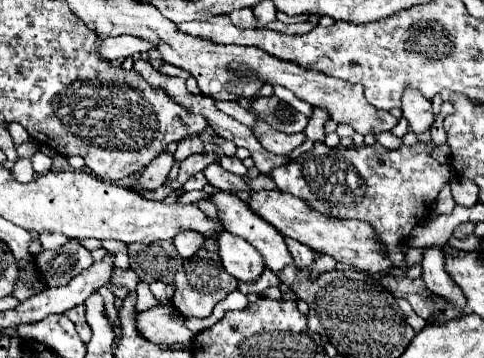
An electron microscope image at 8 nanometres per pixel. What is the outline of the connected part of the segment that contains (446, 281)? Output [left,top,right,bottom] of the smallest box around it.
[423,247,465,309]

